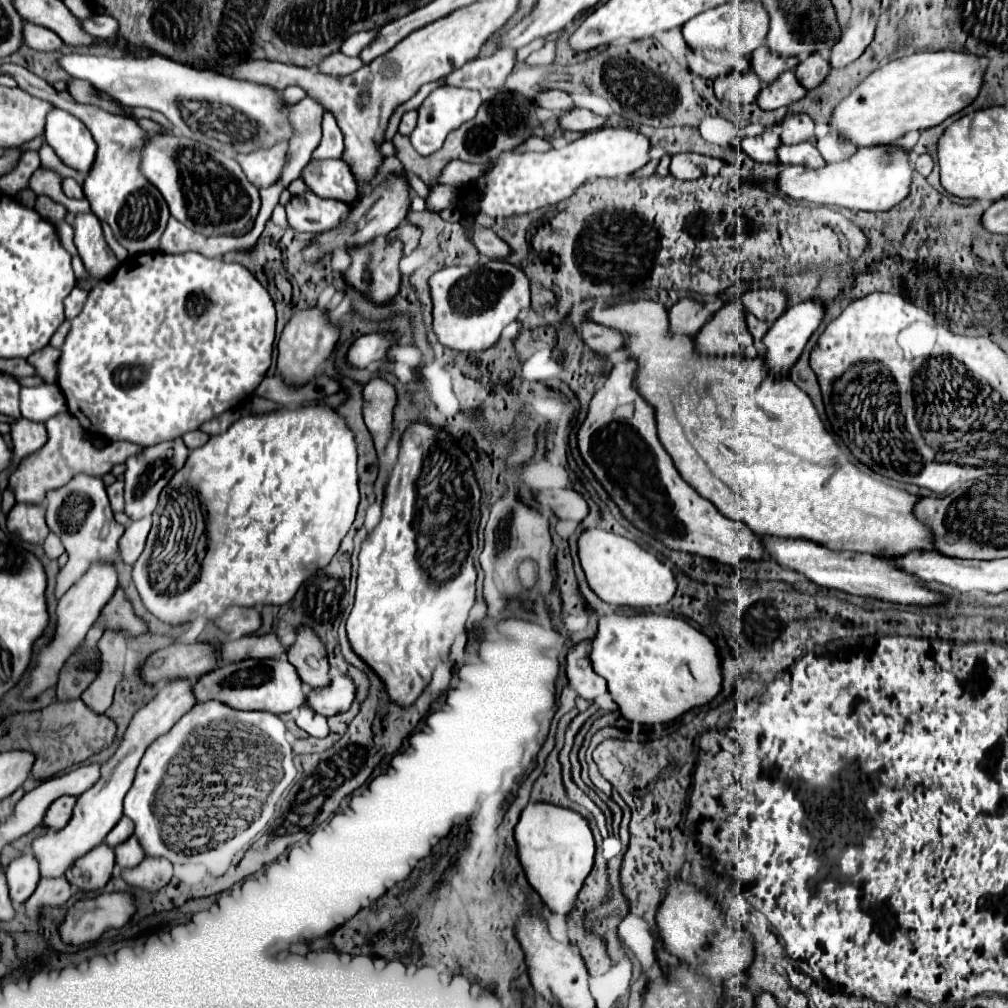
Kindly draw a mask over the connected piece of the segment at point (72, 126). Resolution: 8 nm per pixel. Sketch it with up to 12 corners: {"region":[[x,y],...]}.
{"region":[[54,107],[44,137],[64,165],[90,171],[96,143],[80,119]]}

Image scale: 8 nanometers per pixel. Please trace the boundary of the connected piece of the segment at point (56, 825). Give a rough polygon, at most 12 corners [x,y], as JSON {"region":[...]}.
{"region":[[78,797],[56,799],[44,817],[50,829],[70,821]]}

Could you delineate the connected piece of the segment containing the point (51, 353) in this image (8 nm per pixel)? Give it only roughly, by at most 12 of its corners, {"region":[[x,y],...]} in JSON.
{"region":[[44,347],[28,357],[38,377],[54,383],[58,349]]}

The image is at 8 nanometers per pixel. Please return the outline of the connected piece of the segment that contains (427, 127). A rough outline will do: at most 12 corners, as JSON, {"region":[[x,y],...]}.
{"region":[[434,89],[418,109],[410,135],[432,155],[446,135],[476,115],[478,91]]}

